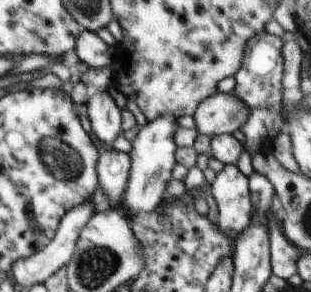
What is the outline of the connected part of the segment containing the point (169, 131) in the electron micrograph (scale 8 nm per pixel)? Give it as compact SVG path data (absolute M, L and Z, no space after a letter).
M159 116L140 128L137 138L132 142L133 150L129 155L132 168L120 208L126 215L135 214L135 212L149 214L149 212L157 210L159 204L162 204L167 183L172 178L172 170L176 164L175 134L177 130L179 130L179 126L177 126L175 116Z

